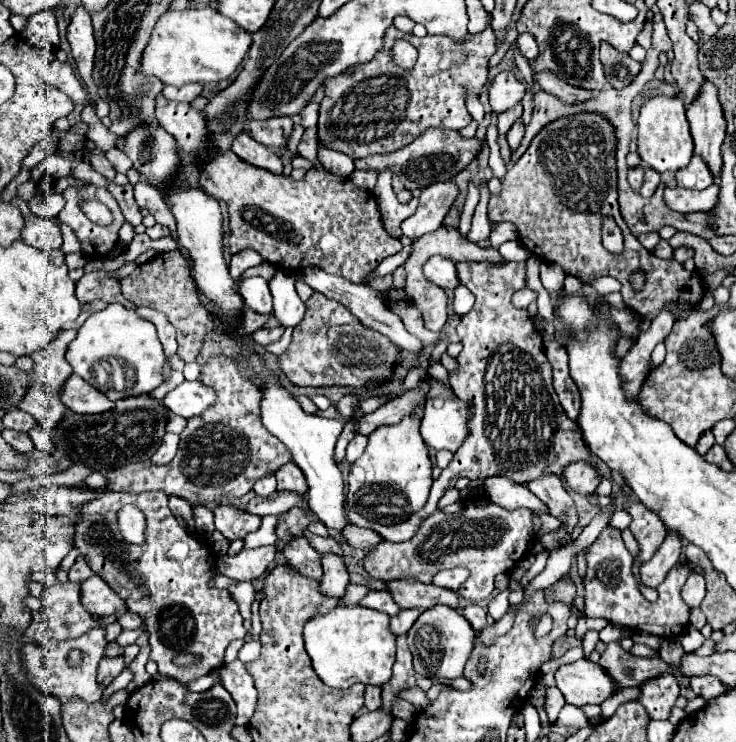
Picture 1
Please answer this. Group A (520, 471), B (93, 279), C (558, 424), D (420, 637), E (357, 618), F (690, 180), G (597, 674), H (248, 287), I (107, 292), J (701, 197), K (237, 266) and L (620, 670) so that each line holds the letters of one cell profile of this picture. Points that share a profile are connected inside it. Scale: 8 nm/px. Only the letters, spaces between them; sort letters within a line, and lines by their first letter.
A C
B I
D
E
F
G
H
J
K
L

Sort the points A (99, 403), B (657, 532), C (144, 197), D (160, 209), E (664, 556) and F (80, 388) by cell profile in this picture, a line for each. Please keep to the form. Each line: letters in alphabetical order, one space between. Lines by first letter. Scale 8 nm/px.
A F
B
C D
E

